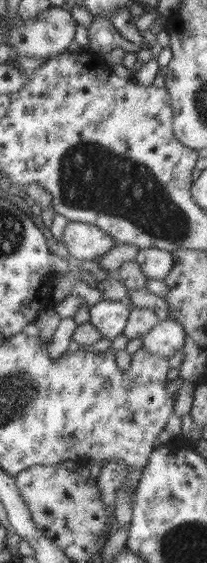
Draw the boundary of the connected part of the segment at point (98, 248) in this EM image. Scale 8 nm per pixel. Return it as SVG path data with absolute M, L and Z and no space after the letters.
M69 222L63 232L62 243L71 257L78 260L95 260L111 251L117 242L95 225Z

